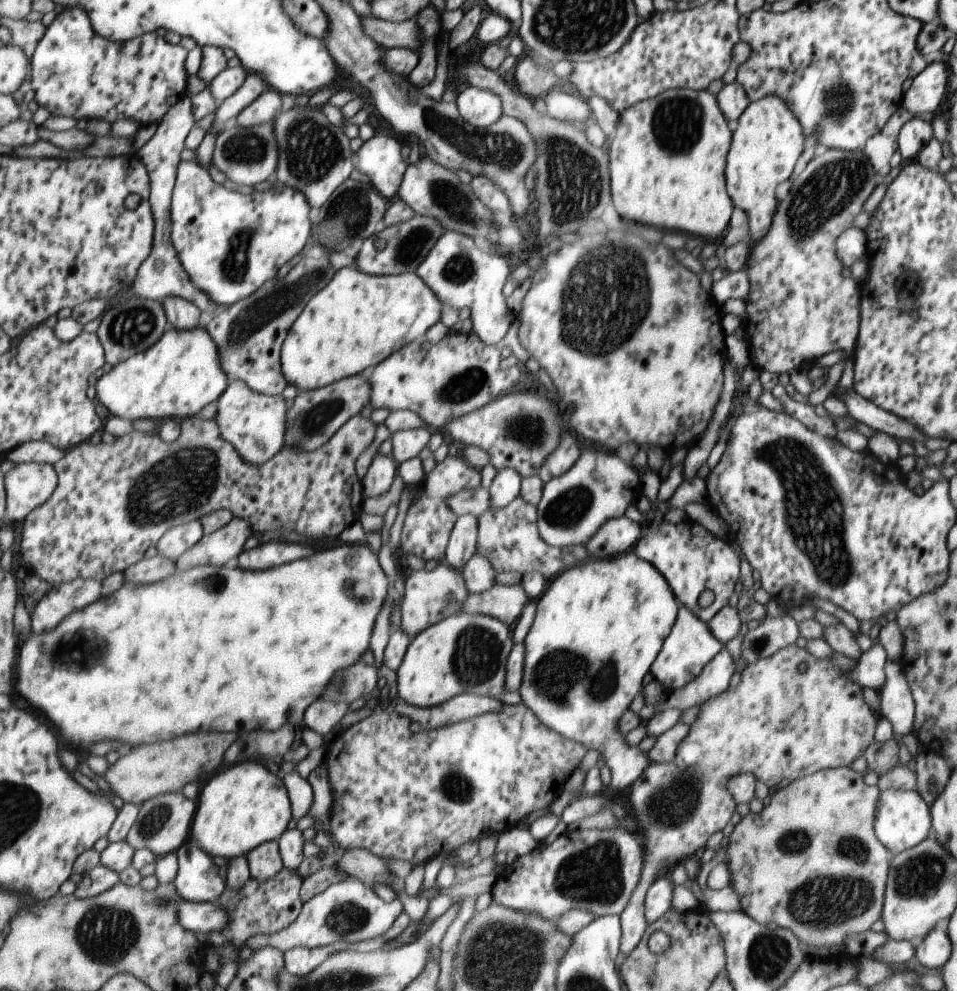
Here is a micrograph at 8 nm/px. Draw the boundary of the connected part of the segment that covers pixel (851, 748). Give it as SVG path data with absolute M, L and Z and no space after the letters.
M795 644L780 648L771 656L746 665L740 673L740 680L737 682L736 686L726 688L726 691L723 692L722 695L714 696L713 699L706 700L705 703L700 704L697 716L688 726L688 731L681 739L681 742L679 742L673 758L669 762L651 763L650 765L647 765L646 770L642 772L642 775L639 775L638 779L630 784L631 791L627 798L629 798L629 804L631 804L633 818L635 818L637 826L643 830L643 866L641 868L641 878L638 880L637 887L635 887L630 894L630 899L621 912L622 938L620 940L620 958L627 953L630 953L630 950L633 950L635 945L645 935L646 926L648 925L644 910L645 894L650 888L650 884L654 882L655 876L666 869L670 871L672 866L679 865L683 860L691 857L691 854L695 854L697 850L701 850L703 844L709 840L711 834L719 832L719 830L725 827L727 822L729 822L729 818L731 818L731 814L733 814L733 808L735 808L733 796L731 796L731 792L728 791L728 781L732 777L742 775L743 773L749 773L754 776L757 783L761 783L763 786L771 788L771 786L777 784L777 782L781 782L781 780L785 780L785 778L788 781L793 781L799 778L802 779L817 771L849 767L855 759L862 756L865 749L873 742L875 716L871 714L871 710L869 710L867 704L863 702L863 698L861 698L861 688L859 688L855 682L851 682L851 680L847 678L847 674L853 670L853 666L855 666L855 660L851 657L843 656L839 653L832 653L828 658L819 659L813 657L813 655L808 653L803 647L797 647Z

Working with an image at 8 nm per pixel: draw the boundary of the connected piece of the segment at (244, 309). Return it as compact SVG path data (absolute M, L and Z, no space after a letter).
M324 254L319 258L304 256L280 280L270 280L253 295L227 308L205 326L220 348L220 357L229 380L245 381L255 392L277 396L289 384L282 369L282 346L311 299L322 291L336 275Z

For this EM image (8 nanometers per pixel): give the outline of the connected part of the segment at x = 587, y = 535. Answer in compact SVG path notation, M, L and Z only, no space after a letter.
M581 450L569 470L548 480L537 503L539 536L548 545L569 547L584 545L606 520L620 517L635 498L639 486L637 472L615 454L601 450Z

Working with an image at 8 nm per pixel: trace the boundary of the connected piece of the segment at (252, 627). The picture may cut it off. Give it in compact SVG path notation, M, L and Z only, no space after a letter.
M345 543L325 552L317 551L313 556L290 562L287 566L273 568L267 572L255 572L230 566L202 565L190 571L179 571L153 584L125 584L117 592L104 596L100 601L66 616L61 624L43 634L33 633L20 648L17 662L15 688L31 706L40 710L61 730L61 734L73 744L97 744L107 740L119 740L129 746L155 744L173 740L193 732L251 732L257 728L277 730L284 724L300 722L304 726L301 741L307 749L323 745L322 735L309 730L302 722L305 711L317 700L323 698L324 690L330 685L333 675L351 666L365 650L367 638L377 616L377 610L384 602L387 580L383 578L376 555L365 543Z

